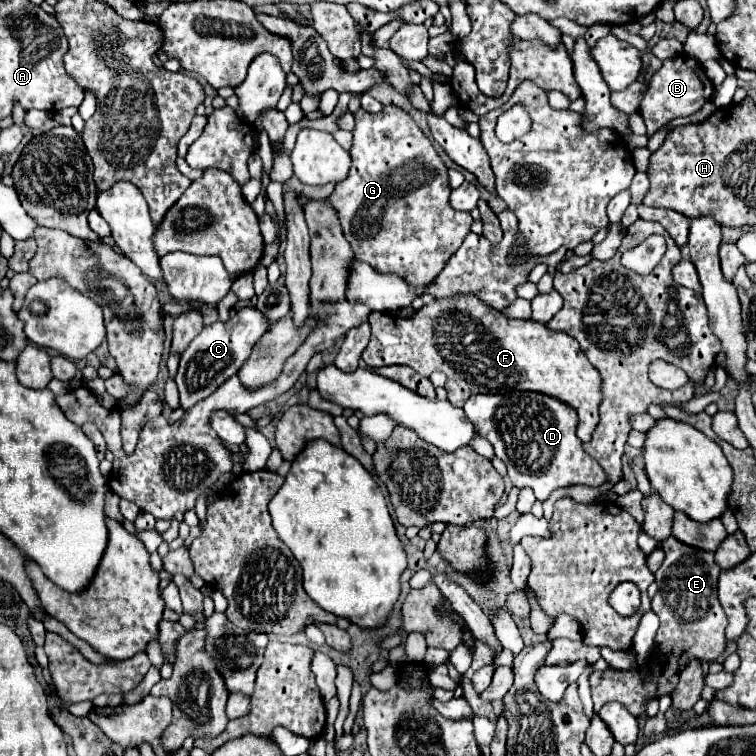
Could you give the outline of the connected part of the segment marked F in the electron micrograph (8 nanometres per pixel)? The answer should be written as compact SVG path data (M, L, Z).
M456 294L448 298L434 300L420 310L416 310L410 318L400 318L384 312L370 314L372 338L366 350L362 352L362 360L370 368L390 366L390 364L406 364L414 368L418 374L428 376L434 370L442 370L448 376L446 390L448 400L454 406L464 406L472 394L498 394L506 390L534 390L546 392L548 396L558 396L562 402L572 404L578 410L578 438L582 442L590 440L596 424L598 424L598 404L600 404L600 380L598 372L586 360L584 352L580 350L578 342L566 332L552 332L546 324L528 320L514 320L506 318L496 308L488 308L478 296L472 294Z

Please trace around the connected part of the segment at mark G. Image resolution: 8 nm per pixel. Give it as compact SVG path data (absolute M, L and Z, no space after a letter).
M386 106L378 114L358 110L354 114L354 142L352 142L352 168L346 180L328 196L334 208L340 212L346 240L352 244L354 256L360 262L370 264L382 274L398 274L412 288L426 286L464 242L474 218L470 212L462 212L450 206L450 182L448 168L434 150L426 134L416 126L408 112L398 106Z

